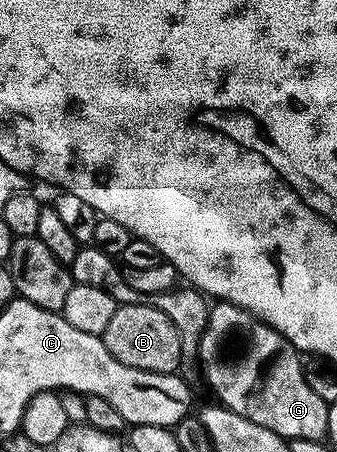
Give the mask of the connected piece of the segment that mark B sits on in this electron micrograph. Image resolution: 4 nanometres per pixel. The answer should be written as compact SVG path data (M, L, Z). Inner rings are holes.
M148 303L120 304L115 309L115 317L111 317L107 324L103 338L105 347L111 357L115 357L115 361L123 361L123 365L131 365L135 369L171 375L181 363L181 334L175 325L171 325L167 316Z

